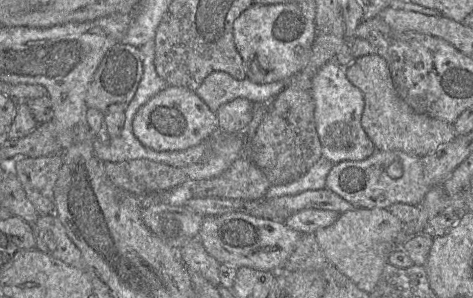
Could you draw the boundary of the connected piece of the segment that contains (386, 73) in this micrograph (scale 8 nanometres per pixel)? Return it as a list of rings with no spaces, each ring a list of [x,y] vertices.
[[[376,54],[357,58],[344,68],[347,79],[361,90],[365,106],[361,124],[378,150],[403,151],[423,157],[457,137],[453,124],[415,112],[397,93],[389,65]]]

